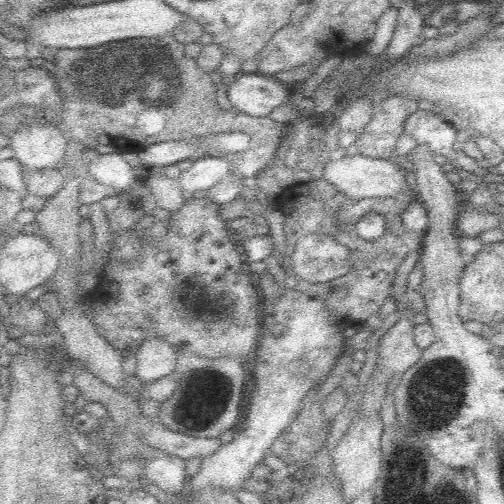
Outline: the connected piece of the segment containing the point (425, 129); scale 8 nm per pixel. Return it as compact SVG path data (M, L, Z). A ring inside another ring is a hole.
M417 111L407 116L404 120L404 134L416 139L418 146L428 146L435 155L442 155L450 160L456 167L455 171L462 169L473 173L473 178L484 180L487 174L485 168L478 166L476 160L454 151L457 146L458 136L456 127L447 121L440 113Z

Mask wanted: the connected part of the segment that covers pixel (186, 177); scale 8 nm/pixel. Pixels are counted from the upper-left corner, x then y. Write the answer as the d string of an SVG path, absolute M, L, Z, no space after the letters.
M211 154L194 161L194 165L182 174L180 183L183 190L208 190L220 183L230 170L230 162L222 156Z

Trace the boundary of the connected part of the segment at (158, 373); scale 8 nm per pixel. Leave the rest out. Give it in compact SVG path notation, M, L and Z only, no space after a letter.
M148 337L134 356L137 361L134 376L138 383L151 383L173 372L177 352L162 337Z

